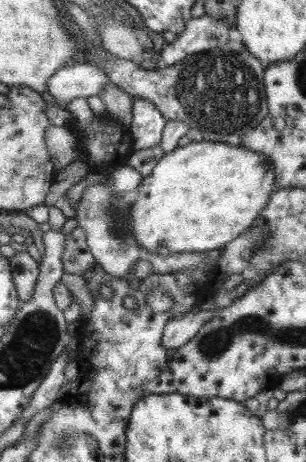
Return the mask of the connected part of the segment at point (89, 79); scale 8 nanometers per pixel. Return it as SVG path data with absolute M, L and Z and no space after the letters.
M77 61L61 70L55 70L47 81L47 93L57 103L67 105L75 97L98 95L105 83L109 82L102 69L86 61Z

